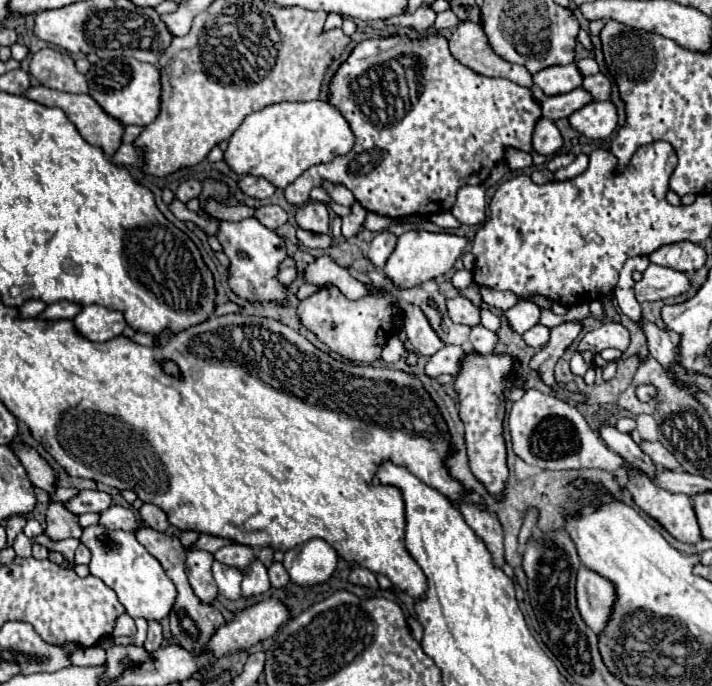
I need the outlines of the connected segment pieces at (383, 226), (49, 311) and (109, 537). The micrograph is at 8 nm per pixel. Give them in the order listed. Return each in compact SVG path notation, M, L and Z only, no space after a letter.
M368 212L364 227L371 232L380 232L386 230L393 224L394 221L391 218Z
M55 302L55 304L47 306L37 318L43 318L43 320L73 320L79 310L81 310L81 306L77 306L73 302Z
M97 524L97 526L83 528L83 534L79 540L91 550L91 562L89 562L91 574L101 578L111 590L115 590L119 602L125 606L131 618L145 618L145 620L161 622L163 618L169 616L177 598L177 588L167 578L159 560L153 558L137 542L137 538L131 532L107 530Z

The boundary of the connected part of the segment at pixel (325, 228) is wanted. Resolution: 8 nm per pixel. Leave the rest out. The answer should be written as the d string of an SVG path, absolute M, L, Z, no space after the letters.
M309 202L297 208L297 226L309 232L327 234L329 232L329 212L323 202Z

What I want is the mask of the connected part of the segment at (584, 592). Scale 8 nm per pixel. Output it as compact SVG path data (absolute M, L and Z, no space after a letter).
M581 568L577 574L577 608L585 624L597 634L609 620L609 608L613 608L613 584L597 572Z

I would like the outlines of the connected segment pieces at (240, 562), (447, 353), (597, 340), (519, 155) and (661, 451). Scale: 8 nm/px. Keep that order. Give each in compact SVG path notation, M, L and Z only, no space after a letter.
M227 544L221 550L215 552L215 560L221 564L227 564L231 568L237 570L245 570L249 564L253 564L257 560L255 550L249 546L241 546L241 544Z
M445 346L441 350L437 350L427 366L425 366L425 372L431 376L431 378L437 378L439 374L459 374L459 368L461 368L461 362L465 358L465 348L463 346Z
M605 322L597 330L585 334L585 338L579 342L579 352L589 350L593 354L599 354L605 348L617 348L625 352L627 346L629 346L629 330L619 322Z
M507 148L505 162L511 170L521 170L532 165L532 157L529 153L517 150L517 148Z
M643 440L641 442L641 450L645 454L649 454L653 458L653 462L657 466L661 464L665 470L681 470L681 464L675 460L675 456L667 448L663 448L659 442L647 442L647 440Z

